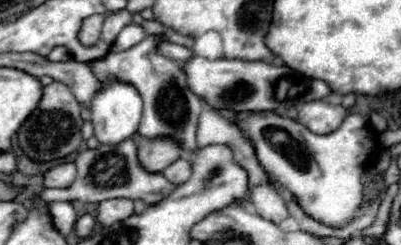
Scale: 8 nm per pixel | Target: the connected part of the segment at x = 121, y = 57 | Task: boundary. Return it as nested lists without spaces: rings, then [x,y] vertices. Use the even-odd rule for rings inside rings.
[[[147,35],[139,45],[121,51],[121,53],[107,53],[105,57],[89,63],[93,75],[99,81],[107,79],[119,79],[123,83],[129,83],[137,89],[137,93],[143,99],[143,119],[139,125],[139,135],[145,139],[159,139],[159,137],[169,137],[177,141],[183,149],[197,149],[195,143],[195,129],[197,129],[197,119],[203,109],[203,101],[195,97],[187,89],[183,71],[179,69],[179,61],[171,61],[159,53],[155,53],[155,45],[161,41],[161,37]]]

